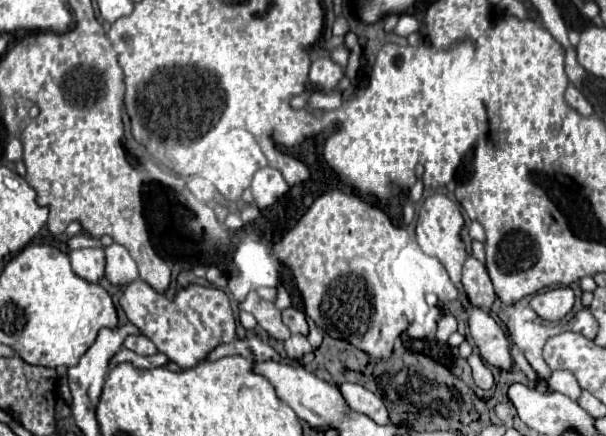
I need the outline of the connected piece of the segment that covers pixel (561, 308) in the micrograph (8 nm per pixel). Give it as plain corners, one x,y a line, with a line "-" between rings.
555,288
547,292
539,292
531,298
531,308
539,318
547,322
559,322
565,318
575,302
575,294
571,288

